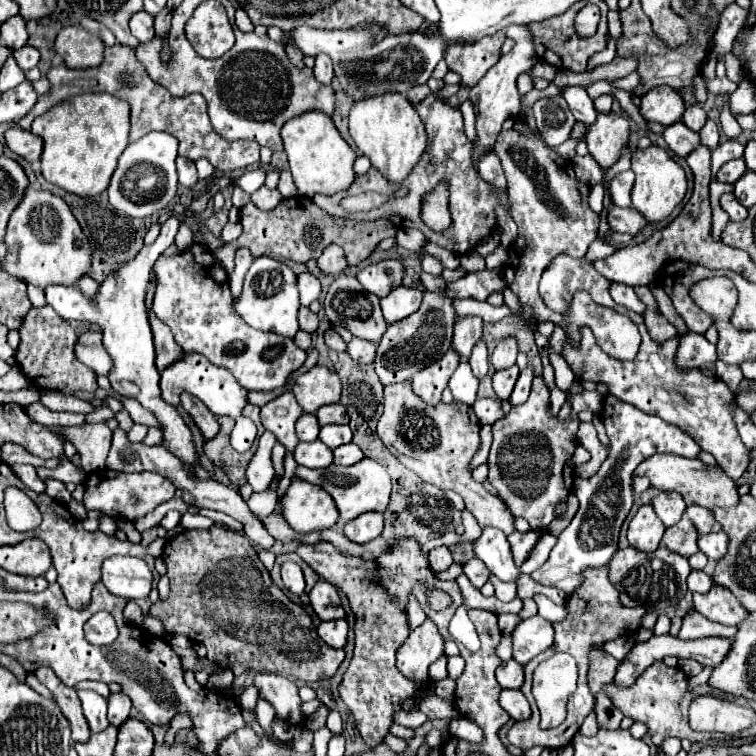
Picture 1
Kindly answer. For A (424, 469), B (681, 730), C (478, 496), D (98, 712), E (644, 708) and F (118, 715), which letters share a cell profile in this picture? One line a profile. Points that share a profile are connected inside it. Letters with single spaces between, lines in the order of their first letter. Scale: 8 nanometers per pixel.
A C
B E
D
F

